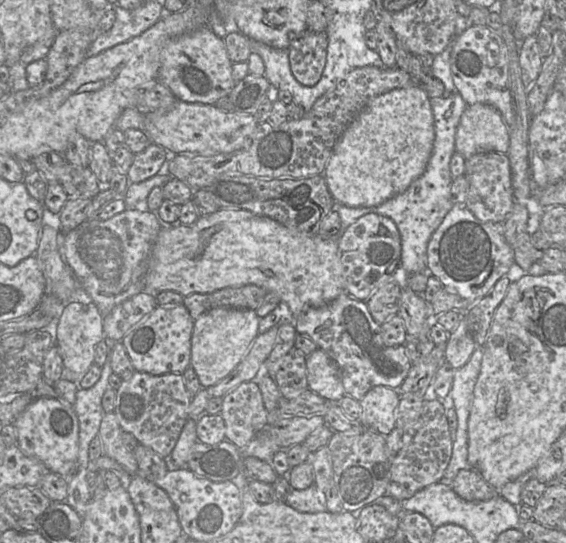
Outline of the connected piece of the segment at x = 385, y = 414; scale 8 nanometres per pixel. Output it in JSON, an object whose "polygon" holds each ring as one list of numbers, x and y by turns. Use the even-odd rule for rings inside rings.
{"polygon":[[387,386,371,388,360,401,360,423,366,430,387,436,396,427,399,393]]}

